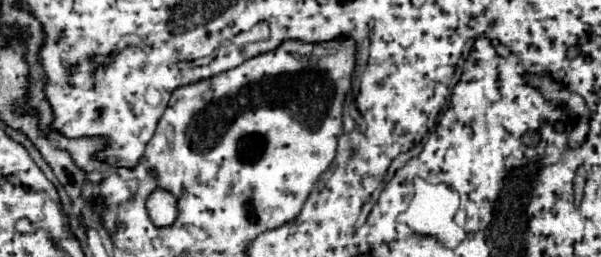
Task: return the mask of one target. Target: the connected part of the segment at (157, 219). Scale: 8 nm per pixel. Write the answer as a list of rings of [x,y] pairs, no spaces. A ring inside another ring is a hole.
[[[158,188],[150,194],[148,202],[148,214],[156,226],[170,226],[176,220],[176,200],[170,192]]]

